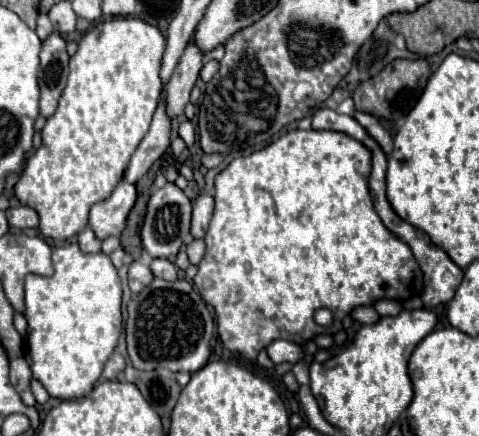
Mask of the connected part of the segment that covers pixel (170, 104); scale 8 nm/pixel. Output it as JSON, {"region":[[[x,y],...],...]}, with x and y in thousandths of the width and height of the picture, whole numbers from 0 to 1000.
{"region":[[[395,101],[361,165],[361,174],[353,179],[353,188],[344,193],[344,257],[349,266],[361,275],[370,266],[382,261],[386,239],[395,239],[395,216],[415,179],[415,161],[424,151],[424,124],[415,119],[415,110],[407,110],[407,101]]]}

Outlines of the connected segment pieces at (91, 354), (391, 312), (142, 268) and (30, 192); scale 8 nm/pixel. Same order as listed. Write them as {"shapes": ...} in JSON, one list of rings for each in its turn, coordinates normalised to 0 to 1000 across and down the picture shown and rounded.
{"shapes":[[[[161,560],[111,573],[111,633],[86,638],[61,628],[52,638],[52,734],[56,734],[56,798],[65,821],[69,867],[90,881],[106,913],[157,917],[190,899],[211,867],[215,835],[244,794],[257,729],[253,729],[253,642],[223,583],[173,583]]],[[[791,688],[791,697],[783,697],[783,711],[791,716],[791,725],[829,725],[837,709],[837,697],[816,688]]],[[[282,596],[282,601],[269,606],[265,638],[269,638],[269,661],[273,661],[273,670],[286,674],[286,670],[294,670],[307,651],[315,651],[319,624],[315,624],[303,606],[294,606],[290,596]]],[[[236,37],[228,46],[215,46],[207,55],[198,55],[194,64],[186,64],[173,87],[165,92],[165,110],[157,119],[157,128],[148,128],[144,138],[144,183],[140,183],[140,197],[123,225],[123,248],[119,257],[98,271],[98,284],[94,294],[86,298],[86,335],[81,344],[61,362],[40,417],[31,422],[31,450],[40,454],[44,468],[52,472],[65,472],[81,486],[81,532],[90,541],[102,541],[111,550],[140,550],[157,537],[165,537],[177,518],[182,518],[182,505],[186,505],[186,477],[198,468],[198,463],[215,463],[232,450],[236,431],[253,417],[248,404],[257,404],[257,385],[265,381],[265,367],[273,362],[273,353],[282,349],[282,339],[290,335],[290,326],[299,321],[299,312],[307,307],[311,289],[315,289],[315,271],[319,271],[319,257],[332,239],[332,220],[336,220],[336,206],[340,206],[340,188],[336,188],[336,174],[332,174],[332,161],[336,161],[336,128],[344,119],[344,87],[336,78],[336,69],[328,60],[315,60],[307,55],[303,46],[290,46],[290,41],[273,41],[273,37]]]]}

